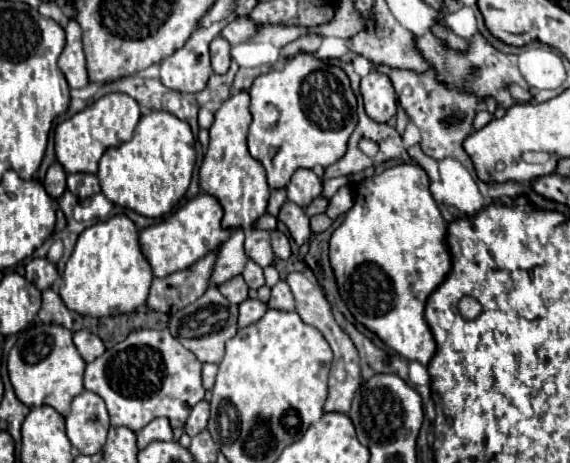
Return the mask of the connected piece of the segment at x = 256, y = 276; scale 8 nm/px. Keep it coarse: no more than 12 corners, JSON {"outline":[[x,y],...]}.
{"outline":[[253,260],[247,262],[243,274],[249,288],[265,284],[263,268]]}

